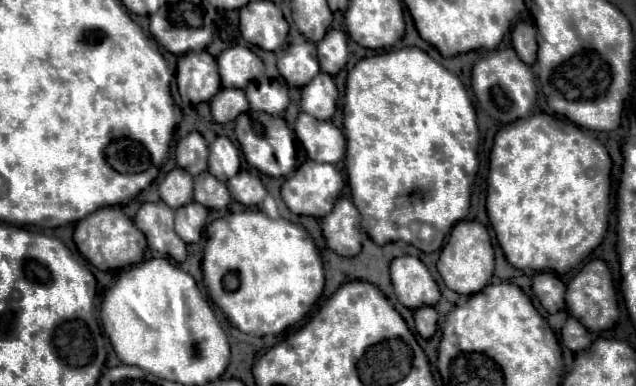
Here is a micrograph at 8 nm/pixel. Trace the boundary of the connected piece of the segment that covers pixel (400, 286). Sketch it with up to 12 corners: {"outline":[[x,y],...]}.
{"outline":[[412,255],[390,265],[398,301],[410,309],[436,305],[440,289]]}

